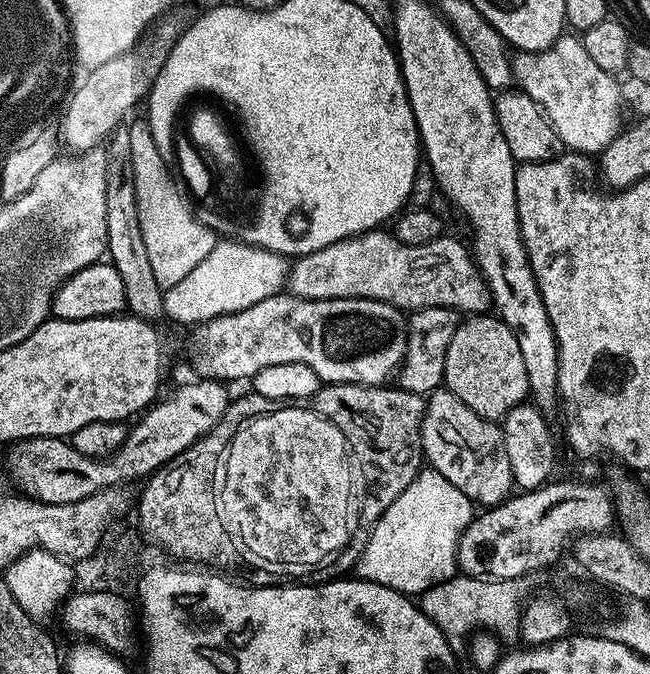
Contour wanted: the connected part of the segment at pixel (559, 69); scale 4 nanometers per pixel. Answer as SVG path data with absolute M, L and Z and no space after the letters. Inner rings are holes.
M562 34L549 48L539 51L521 51L513 57L513 79L519 89L525 92L543 110L554 128L557 139L571 151L585 154L603 153L610 141L619 135L621 126L618 112L622 109L622 88L619 81L587 54L583 41L575 35Z

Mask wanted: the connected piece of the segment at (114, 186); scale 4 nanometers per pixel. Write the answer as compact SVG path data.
M130 176L124 180L109 181L107 192L107 253L110 262L119 272L126 290L126 306L137 319L149 322L161 319L164 313L164 290L154 276L150 260L147 257L146 246L142 241L139 228L136 226L137 200L134 194L134 182Z

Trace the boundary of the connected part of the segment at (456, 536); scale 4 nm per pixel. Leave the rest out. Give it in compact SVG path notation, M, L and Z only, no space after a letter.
M421 470L398 494L395 502L384 512L384 516L373 526L370 538L359 549L360 557L356 560L355 575L361 580L378 582L382 586L392 588L395 592L405 594L423 594L433 584L441 584L444 580L451 580L457 575L456 547L460 541L460 535L466 530L466 526L474 518L474 502L458 486L454 486L442 474L434 470Z

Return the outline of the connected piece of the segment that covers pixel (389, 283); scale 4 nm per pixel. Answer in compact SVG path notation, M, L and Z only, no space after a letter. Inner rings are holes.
M373 230L361 232L358 236L347 236L344 240L303 257L300 264L303 264L306 275L314 276L325 286L326 290L322 292L325 299L381 300L401 310L450 308L460 314L484 314L491 309L488 307L492 302L494 304L493 289L469 249L467 252L458 241L451 240L448 234L424 245L404 245L395 239L391 231L384 231Z

